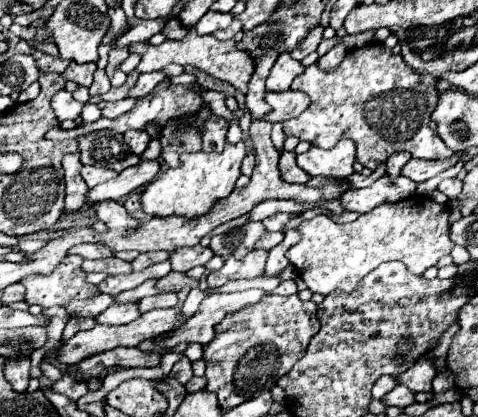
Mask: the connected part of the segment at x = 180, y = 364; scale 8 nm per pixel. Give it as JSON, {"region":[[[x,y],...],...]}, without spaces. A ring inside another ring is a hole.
{"region":[[[184,356],[174,366],[169,375],[174,377],[180,383],[187,383],[193,377],[192,364],[190,360]]]}

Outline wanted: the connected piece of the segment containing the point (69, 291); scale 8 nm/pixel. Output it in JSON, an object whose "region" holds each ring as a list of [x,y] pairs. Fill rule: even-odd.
{"region":[[[66,257],[48,275],[28,275],[20,283],[26,287],[28,305],[66,307],[72,301],[98,297],[98,287],[88,283],[88,273],[82,271],[82,257]]]}

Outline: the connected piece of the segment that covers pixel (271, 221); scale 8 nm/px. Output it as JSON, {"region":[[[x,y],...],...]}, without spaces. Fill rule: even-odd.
{"region":[[[276,213],[268,219],[264,219],[264,225],[268,231],[284,231],[284,225],[290,221],[288,213]]]}

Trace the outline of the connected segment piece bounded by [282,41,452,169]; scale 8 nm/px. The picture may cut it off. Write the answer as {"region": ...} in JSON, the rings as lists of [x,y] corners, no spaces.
{"region":[[[374,41],[360,49],[350,49],[338,69],[332,73],[324,73],[322,69],[318,69],[318,65],[310,65],[292,81],[290,89],[304,91],[310,97],[310,105],[306,111],[302,111],[302,115],[282,123],[284,133],[304,139],[322,149],[334,147],[340,139],[352,139],[356,143],[358,161],[368,169],[376,169],[376,165],[384,163],[392,151],[408,151],[412,153],[412,157],[420,159],[448,159],[452,155],[452,151],[438,137],[436,123],[430,119],[430,113],[434,111],[438,101],[436,79],[432,75],[416,73],[402,61],[400,55],[392,55],[392,51],[382,43]]]}

